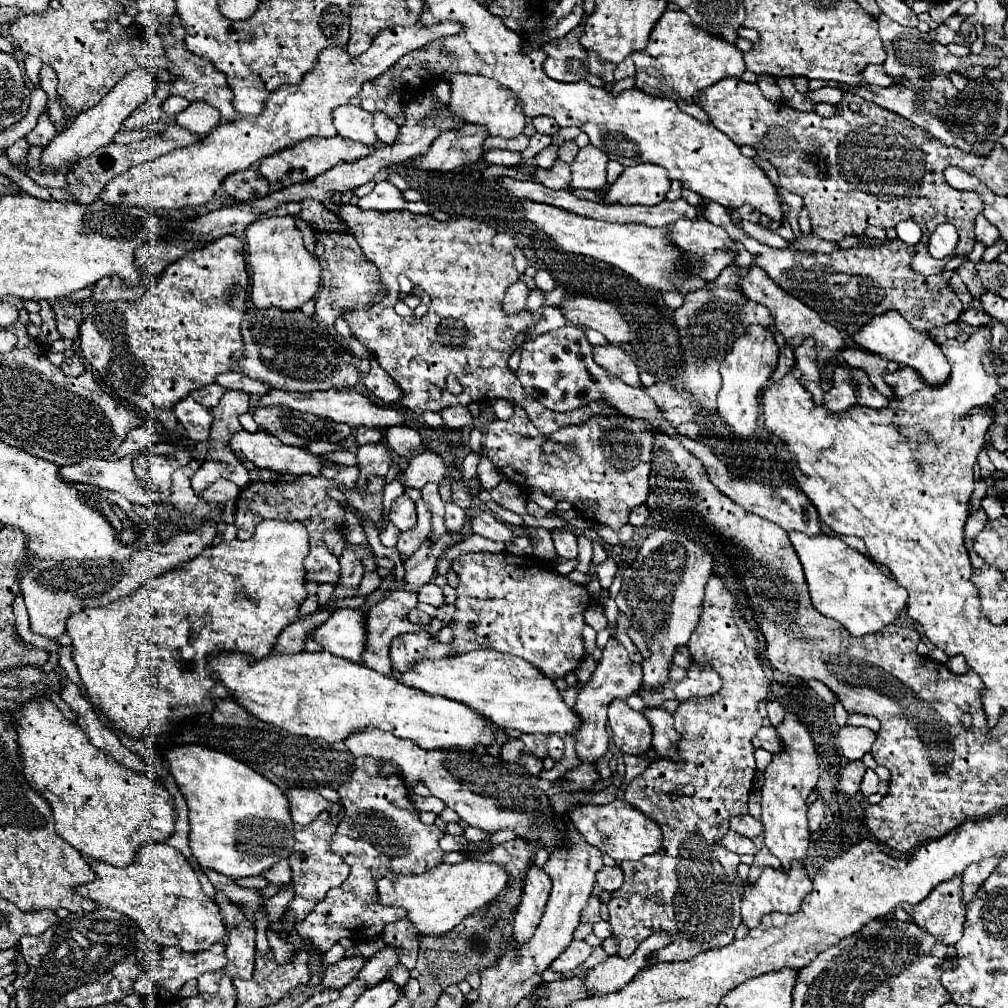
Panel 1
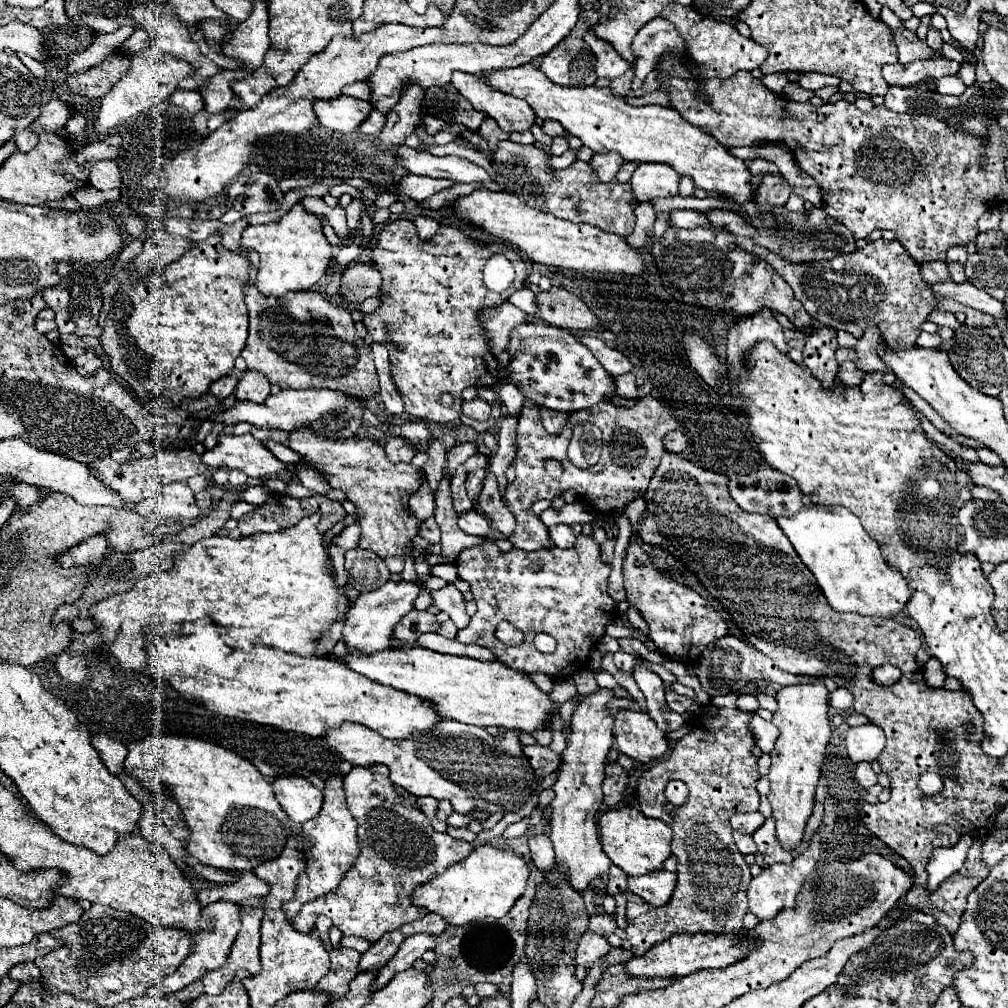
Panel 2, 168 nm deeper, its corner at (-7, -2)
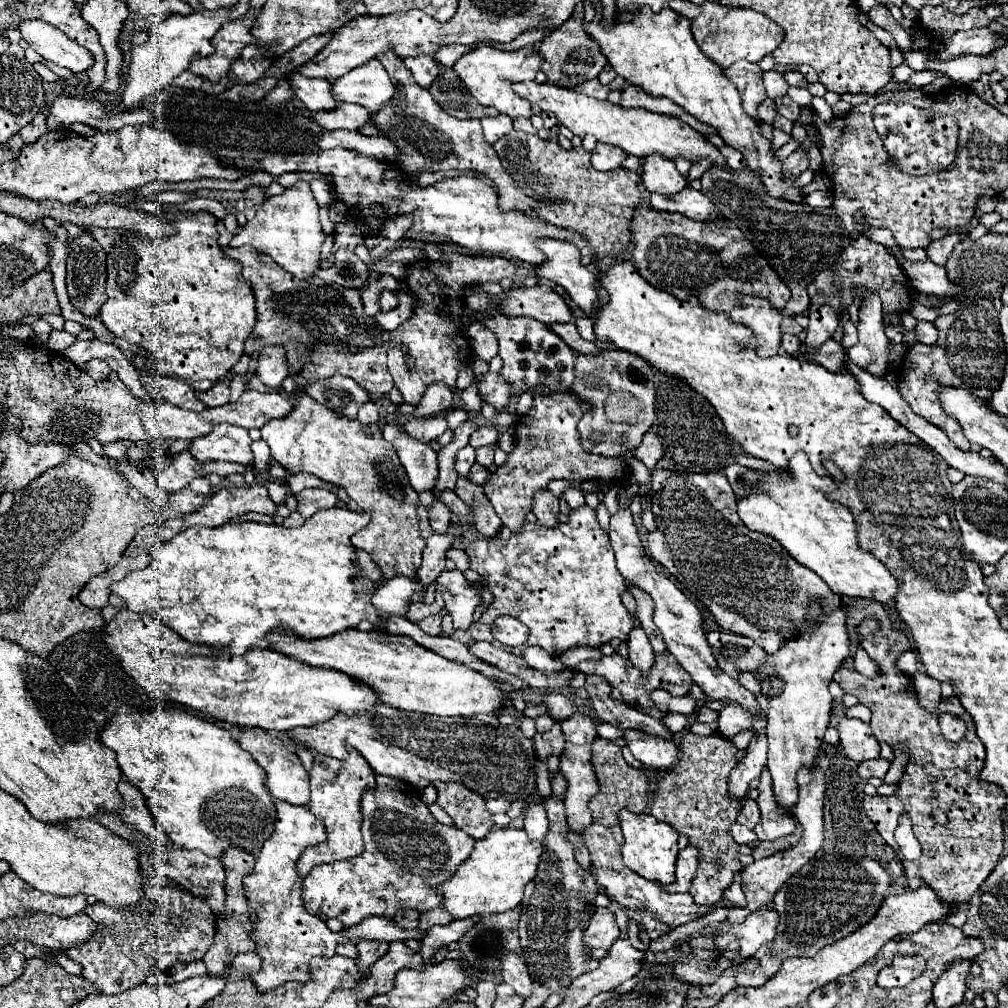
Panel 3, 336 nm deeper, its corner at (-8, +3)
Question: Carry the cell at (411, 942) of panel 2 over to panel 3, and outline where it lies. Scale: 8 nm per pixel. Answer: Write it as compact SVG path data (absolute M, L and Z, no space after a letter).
M466 918L466 920L452 920L446 926L434 926L428 932L428 938L422 940L422 950L420 950L422 958L428 962L438 948L460 940L478 922L480 922L480 918Z

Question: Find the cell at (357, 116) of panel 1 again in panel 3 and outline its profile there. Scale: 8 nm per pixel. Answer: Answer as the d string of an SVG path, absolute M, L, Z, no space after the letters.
M290 72L288 82L294 94L304 102L304 106L312 112L318 110L334 110L338 104L330 94L330 82L324 78L306 78L304 74Z

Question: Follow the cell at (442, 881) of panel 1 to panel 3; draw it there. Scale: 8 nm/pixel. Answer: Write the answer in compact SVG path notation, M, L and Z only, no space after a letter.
M494 828L484 840L474 844L470 858L458 866L456 874L448 882L444 882L442 906L454 918L490 916L516 908L522 902L524 886L536 876L536 868L544 852L546 844L530 840L524 830Z

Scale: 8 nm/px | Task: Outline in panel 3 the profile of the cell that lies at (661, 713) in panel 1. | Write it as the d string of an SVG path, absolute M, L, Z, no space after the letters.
M638 626L630 632L628 638L628 658L634 666L638 666L638 670L648 670L654 664L654 652L652 646L648 642L648 636L644 634L644 630Z

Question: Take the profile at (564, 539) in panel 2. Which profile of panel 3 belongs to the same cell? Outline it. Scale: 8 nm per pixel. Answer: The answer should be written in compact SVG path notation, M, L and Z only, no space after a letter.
M538 490L532 498L532 514L538 518L538 524L542 526L558 526L558 502L560 498L554 496L550 490Z

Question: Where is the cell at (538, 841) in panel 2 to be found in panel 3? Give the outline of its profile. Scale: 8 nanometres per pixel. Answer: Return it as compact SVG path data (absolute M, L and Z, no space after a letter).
M528 802L524 810L524 830L530 840L544 840L548 834L548 818L540 802Z

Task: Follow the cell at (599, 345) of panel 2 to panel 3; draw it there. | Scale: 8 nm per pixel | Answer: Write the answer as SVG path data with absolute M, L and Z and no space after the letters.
M566 322L566 324L550 324L550 330L560 336L570 348L582 352L582 354L590 354L590 350L598 350L594 342L586 342L582 340L582 336L578 334L574 322Z

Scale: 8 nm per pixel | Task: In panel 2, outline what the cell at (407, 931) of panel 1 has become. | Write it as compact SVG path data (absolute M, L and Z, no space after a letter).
M427 913L423 919L419 919L419 921L413 921L413 923L409 923L409 925L401 925L401 933L405 935L405 937L409 937L409 935L415 935L415 933L427 933L427 935L441 935L441 931L445 931L447 929L447 923L439 917L439 915L435 915L435 913Z

